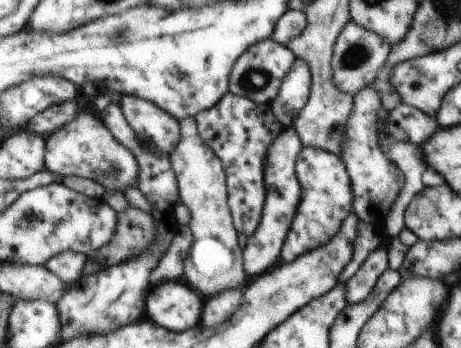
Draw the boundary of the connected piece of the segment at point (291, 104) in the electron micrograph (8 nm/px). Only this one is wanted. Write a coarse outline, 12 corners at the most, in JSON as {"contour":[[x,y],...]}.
{"contour":[[296,57],[270,103],[284,128],[308,102],[312,74]]}

